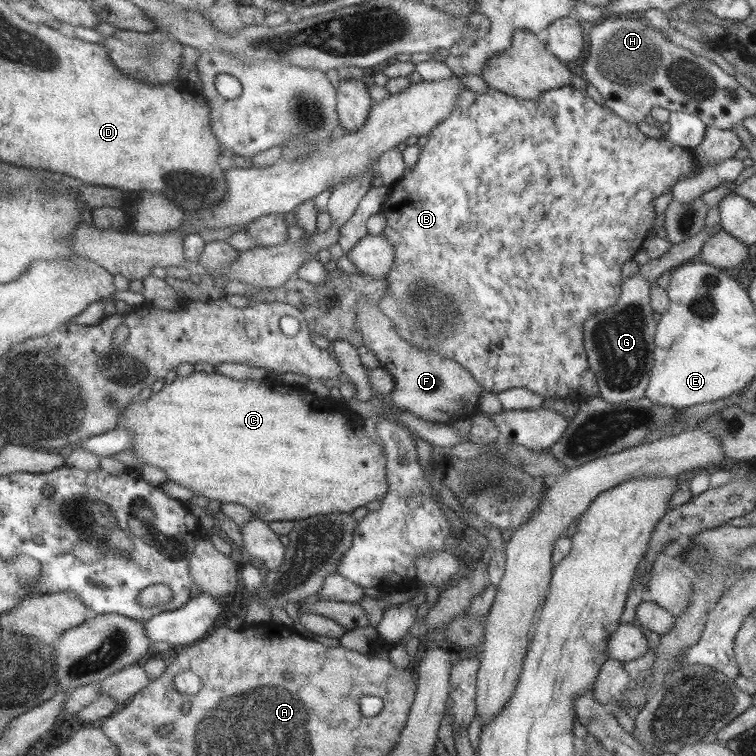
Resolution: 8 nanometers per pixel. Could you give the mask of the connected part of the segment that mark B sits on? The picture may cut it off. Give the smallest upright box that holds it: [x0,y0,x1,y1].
[377,84,698,404]

